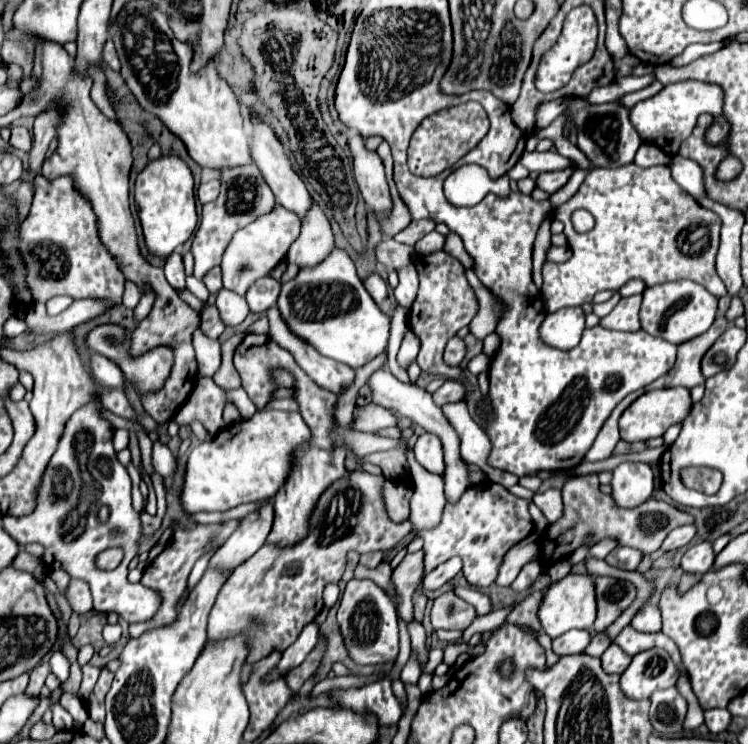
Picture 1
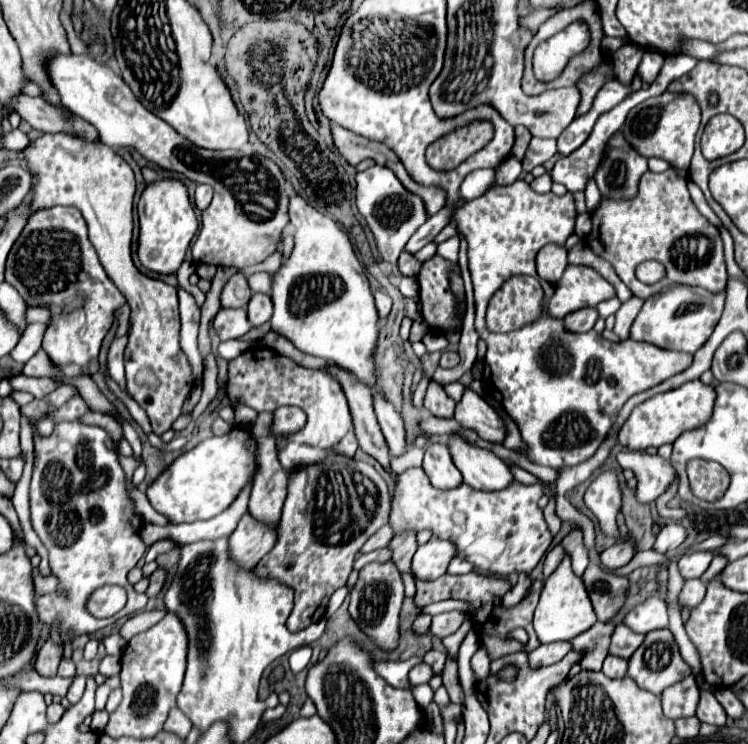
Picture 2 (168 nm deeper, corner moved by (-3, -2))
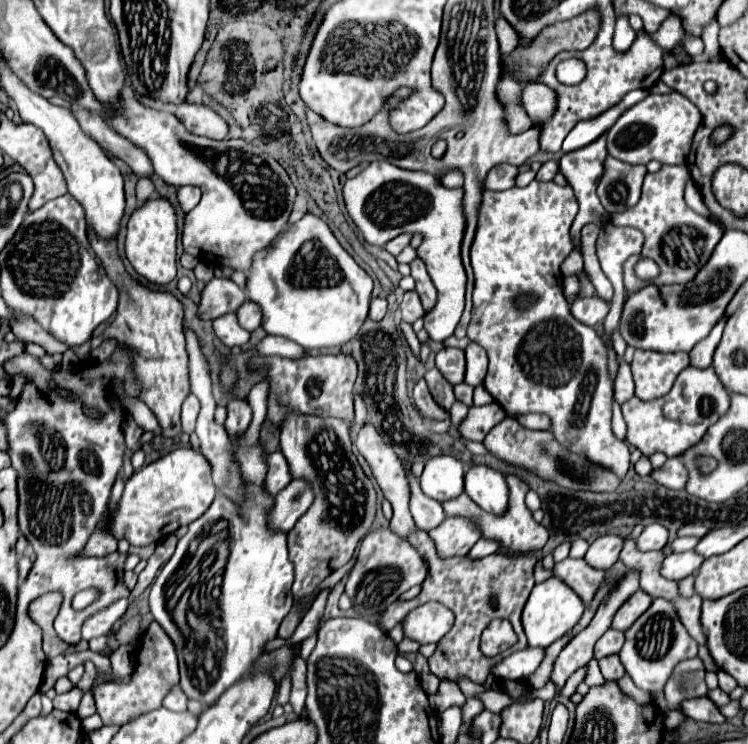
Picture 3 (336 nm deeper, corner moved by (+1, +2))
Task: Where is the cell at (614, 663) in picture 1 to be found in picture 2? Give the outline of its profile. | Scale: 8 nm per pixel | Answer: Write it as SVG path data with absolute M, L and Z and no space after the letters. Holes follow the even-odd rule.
M608 656L606 660L604 660L604 668L602 668L602 672L608 676L608 678L622 678L622 676L626 676L626 660L622 660L622 658L618 658L618 656Z

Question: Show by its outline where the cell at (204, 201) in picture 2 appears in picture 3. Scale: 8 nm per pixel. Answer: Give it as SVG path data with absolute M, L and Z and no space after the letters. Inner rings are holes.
M182 186L182 188L178 188L178 200L180 200L180 208L184 212L190 212L192 208L196 208L200 198L202 198L202 190L198 186Z

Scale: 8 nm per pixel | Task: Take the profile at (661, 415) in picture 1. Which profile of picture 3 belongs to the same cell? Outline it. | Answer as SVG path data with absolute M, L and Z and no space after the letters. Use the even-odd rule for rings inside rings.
M688 366L678 374L672 390L666 396L654 400L640 400L634 396L622 404L622 416L628 424L626 442L636 446L646 456L652 456L654 452L664 452L668 458L680 456L704 436L704 432L728 410L728 406L728 392L722 388L714 368L710 366L700 370Z

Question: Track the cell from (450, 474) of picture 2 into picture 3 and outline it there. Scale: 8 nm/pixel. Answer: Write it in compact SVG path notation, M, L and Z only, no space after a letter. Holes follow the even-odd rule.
M448 454L432 456L424 466L420 484L430 498L452 500L464 492L464 464Z

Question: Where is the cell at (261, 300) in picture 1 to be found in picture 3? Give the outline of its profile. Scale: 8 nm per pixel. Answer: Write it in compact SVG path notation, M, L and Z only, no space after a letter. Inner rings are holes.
M248 300L238 308L236 312L238 316L238 322L242 328L246 328L248 332L256 330L260 326L260 320L262 320L262 310L258 308L258 304L250 304Z

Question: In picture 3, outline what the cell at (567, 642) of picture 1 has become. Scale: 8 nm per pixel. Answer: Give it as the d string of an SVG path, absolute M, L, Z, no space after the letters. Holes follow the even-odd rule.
M528 646L524 650L518 650L518 652L510 654L500 664L496 664L492 674L496 678L526 680L530 674L534 674L538 670L538 666L542 664L544 656L546 656L546 652L542 648L530 648Z

